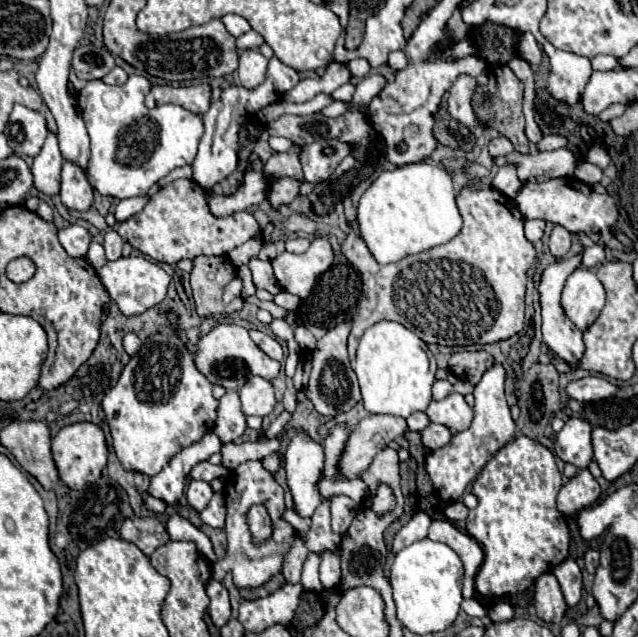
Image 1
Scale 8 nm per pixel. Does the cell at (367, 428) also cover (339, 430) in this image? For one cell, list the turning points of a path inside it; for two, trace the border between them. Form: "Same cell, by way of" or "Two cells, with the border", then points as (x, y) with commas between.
Two cells, with the border (337, 480), (338, 461), (341, 459), (342, 451), (344, 451), (346, 441), (348, 440), (349, 430)

